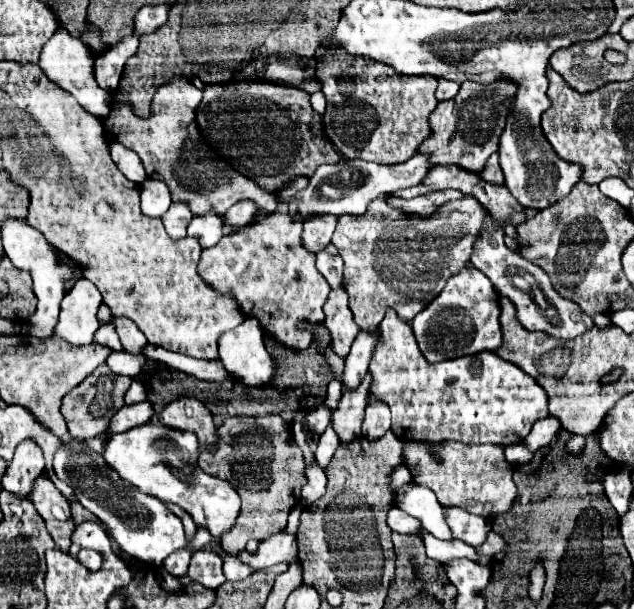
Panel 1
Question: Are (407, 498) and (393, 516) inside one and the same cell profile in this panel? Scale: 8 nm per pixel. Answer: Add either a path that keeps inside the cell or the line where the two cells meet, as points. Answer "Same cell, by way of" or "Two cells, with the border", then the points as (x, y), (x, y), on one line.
Two cells, with the border (395, 506), (400, 507), (400, 509), (408, 513), (408, 515), (420, 519), (420, 521), (422, 521), (422, 525), (424, 526), (425, 532)

